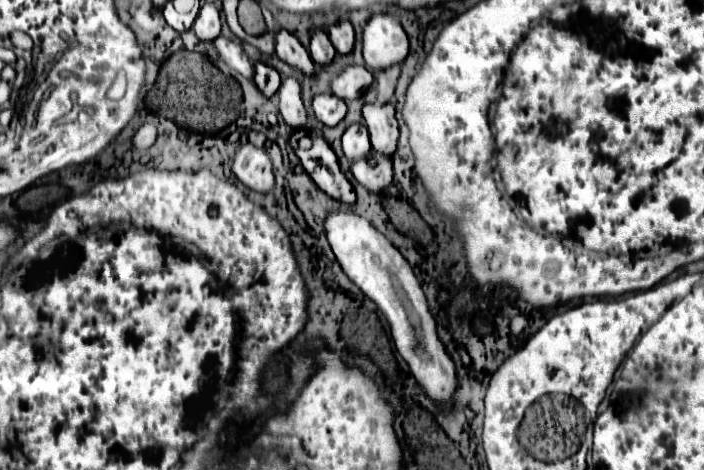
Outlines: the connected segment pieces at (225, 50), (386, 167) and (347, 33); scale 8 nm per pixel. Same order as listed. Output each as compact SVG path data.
M218 36L214 40L214 48L218 50L220 58L236 72L240 72L244 78L252 78L252 64L242 48L242 44L230 40L230 38L224 38L224 36Z
M370 150L364 158L350 160L350 172L362 186L376 194L392 184L392 160L376 150Z
M340 18L336 24L328 28L328 36L336 48L338 54L348 54L352 52L354 46L354 28L348 18Z

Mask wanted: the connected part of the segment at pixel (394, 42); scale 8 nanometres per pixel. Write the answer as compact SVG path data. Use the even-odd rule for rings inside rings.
M376 12L370 16L362 38L368 68L388 68L388 64L402 62L408 54L408 36L402 24L386 12Z

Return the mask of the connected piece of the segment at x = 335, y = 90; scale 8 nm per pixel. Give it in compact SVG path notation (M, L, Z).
M346 66L338 76L332 78L330 82L330 88L332 88L332 94L342 98L342 100L352 100L352 98L358 98L364 88L368 88L372 84L372 74L368 68L364 66Z

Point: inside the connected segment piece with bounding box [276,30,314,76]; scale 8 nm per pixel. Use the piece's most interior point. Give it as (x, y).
(288, 48)

